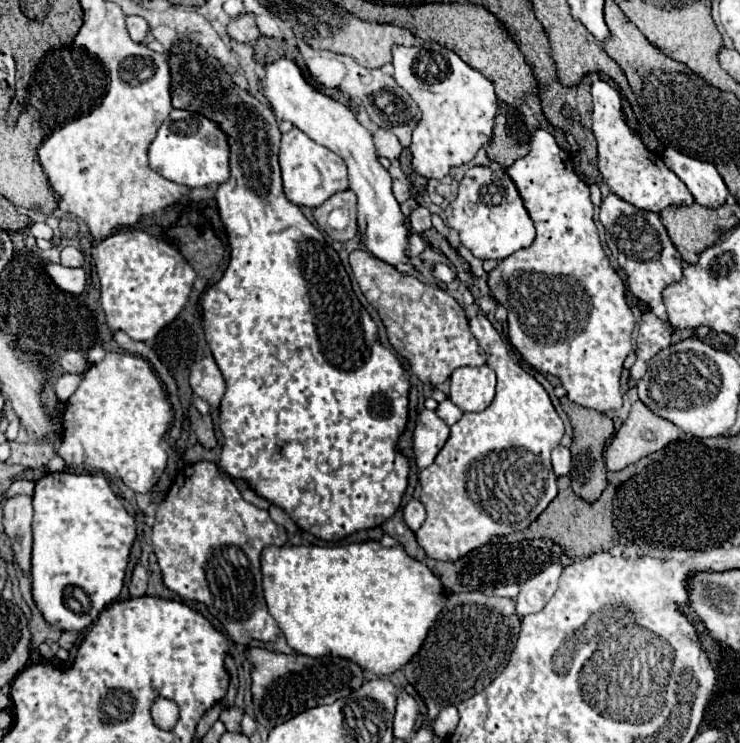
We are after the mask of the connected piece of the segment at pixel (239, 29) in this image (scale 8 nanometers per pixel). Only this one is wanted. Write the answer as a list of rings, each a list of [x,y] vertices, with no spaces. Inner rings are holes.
[[[241,13],[227,25],[227,35],[235,39],[237,43],[251,43],[255,41],[261,33],[259,27],[255,25],[255,15],[253,13]]]

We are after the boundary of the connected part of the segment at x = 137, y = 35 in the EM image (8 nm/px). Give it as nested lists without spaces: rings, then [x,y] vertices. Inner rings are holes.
[[[131,15],[131,17],[127,17],[127,31],[129,31],[129,35],[131,35],[133,41],[141,43],[145,39],[147,31],[149,31],[149,25],[147,25],[147,21],[143,17]]]

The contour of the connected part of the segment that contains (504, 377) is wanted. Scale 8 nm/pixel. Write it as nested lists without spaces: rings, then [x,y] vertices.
[[[485,315],[469,319],[469,327],[487,355],[487,365],[497,373],[497,393],[485,411],[465,413],[463,419],[451,427],[451,437],[439,451],[433,465],[419,473],[421,503],[427,509],[427,519],[415,537],[427,557],[437,561],[455,561],[489,543],[491,537],[511,535],[515,531],[527,529],[557,497],[557,475],[551,467],[551,451],[561,445],[565,435],[561,417],[557,415],[543,385],[519,365],[511,353],[509,343],[497,333]]]

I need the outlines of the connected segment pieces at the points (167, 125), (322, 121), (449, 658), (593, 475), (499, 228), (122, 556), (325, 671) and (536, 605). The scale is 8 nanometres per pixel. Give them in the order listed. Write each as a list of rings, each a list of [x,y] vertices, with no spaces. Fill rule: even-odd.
[[[173,109],[157,131],[155,141],[149,147],[149,165],[153,171],[173,183],[187,187],[221,185],[229,179],[229,141],[219,123],[207,119],[201,113],[189,113],[185,109]]]
[[[279,59],[265,65],[265,75],[259,79],[259,91],[273,107],[273,113],[281,121],[293,123],[297,129],[307,133],[313,141],[325,145],[333,153],[345,159],[349,167],[349,187],[357,195],[359,209],[359,233],[363,235],[365,247],[381,261],[393,265],[399,273],[409,275],[415,267],[409,257],[409,237],[403,223],[403,213],[391,191],[389,173],[377,163],[377,151],[371,141],[371,133],[357,123],[353,111],[317,91],[303,75],[301,67],[293,59]]]
[[[479,591],[447,597],[441,615],[429,631],[429,639],[403,669],[407,681],[427,703],[427,723],[433,723],[443,707],[457,705],[485,689],[507,667],[519,625],[521,619],[515,615],[515,601],[511,599],[485,597]]]
[[[567,397],[561,399],[561,407],[569,415],[569,421],[573,425],[573,445],[571,445],[573,467],[571,467],[571,473],[569,473],[571,487],[575,491],[575,495],[579,495],[583,501],[595,503],[599,499],[599,495],[603,493],[603,489],[607,487],[607,469],[605,469],[603,453],[605,453],[605,447],[615,433],[613,421],[605,413],[579,407],[573,401],[569,401]]]
[[[471,167],[465,171],[465,177],[459,181],[457,197],[449,203],[445,209],[447,223],[459,233],[461,243],[459,254],[469,261],[473,275],[479,281],[479,289],[483,297],[489,297],[487,287],[487,271],[483,271],[481,259],[505,259],[511,253],[529,247],[535,241],[535,223],[529,215],[529,211],[523,205],[523,199],[513,183],[513,179],[507,175],[503,167]],[[473,253],[473,254],[472,254]],[[475,255],[475,257],[473,256]],[[479,257],[479,259],[477,259]]]
[[[47,473],[35,483],[33,509],[33,599],[49,625],[61,631],[83,631],[121,593],[129,551],[137,535],[135,519],[111,491],[103,475]]]
[[[261,647],[247,649],[247,659],[251,661],[253,677],[253,703],[257,723],[265,727],[275,727],[289,721],[293,715],[299,715],[311,707],[331,705],[337,699],[349,697],[353,691],[359,691],[365,683],[363,669],[341,657],[307,657],[307,655],[285,655]]]
[[[553,563],[533,579],[521,583],[521,593],[517,597],[517,615],[523,619],[525,615],[541,611],[553,593],[557,591],[557,579],[561,575],[563,567]]]

